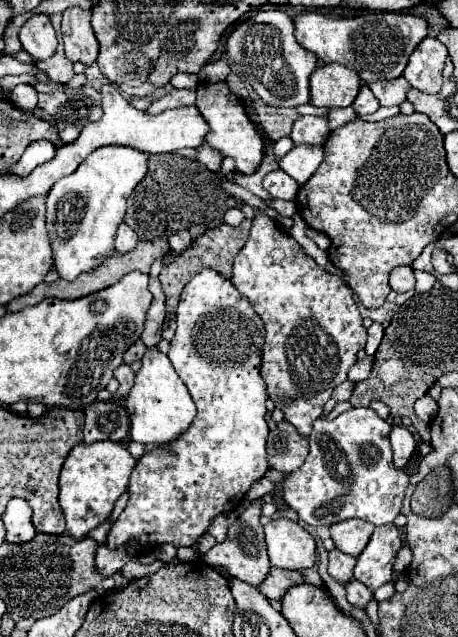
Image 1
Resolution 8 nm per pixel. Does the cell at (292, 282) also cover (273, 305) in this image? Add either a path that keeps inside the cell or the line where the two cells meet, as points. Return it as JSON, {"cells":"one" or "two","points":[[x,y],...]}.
{"cells":"one","points":[[281,288]]}

